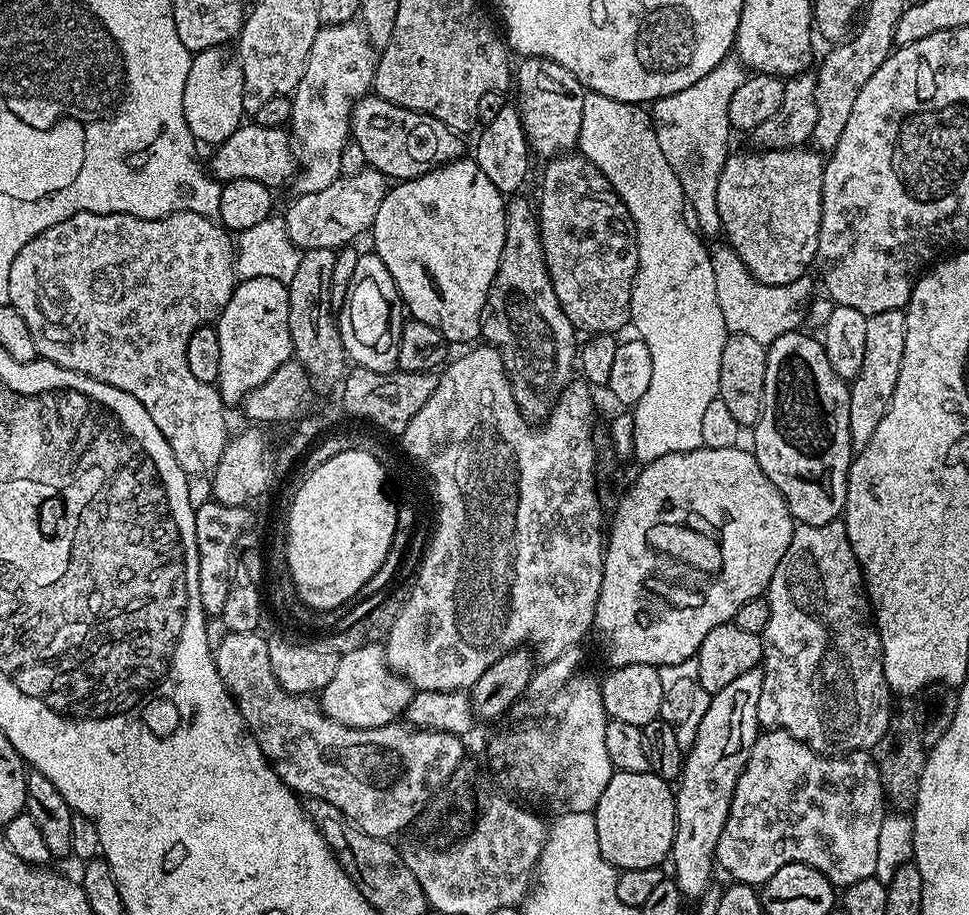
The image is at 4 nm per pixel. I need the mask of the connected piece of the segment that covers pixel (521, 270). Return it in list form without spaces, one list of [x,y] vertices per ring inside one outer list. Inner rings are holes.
[[[513,195],[504,210],[506,242],[490,286],[488,304],[482,310],[480,334],[487,347],[498,350],[521,416],[529,422],[543,422],[573,379],[578,333],[570,318],[566,318],[558,294],[554,294],[548,267],[544,265],[538,220],[522,197]]]

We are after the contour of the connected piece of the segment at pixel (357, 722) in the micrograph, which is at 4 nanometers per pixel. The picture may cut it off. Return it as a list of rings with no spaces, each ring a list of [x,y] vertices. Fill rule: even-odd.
[[[373,642],[341,655],[334,679],[319,693],[318,703],[331,720],[342,726],[381,728],[397,723],[407,713],[413,691],[412,685],[389,666],[383,647]]]

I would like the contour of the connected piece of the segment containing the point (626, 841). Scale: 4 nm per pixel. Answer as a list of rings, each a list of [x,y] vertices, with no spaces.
[[[613,771],[610,782],[606,782],[606,790],[602,790],[602,798],[598,798],[594,809],[596,817],[596,829],[598,830],[598,850],[602,850],[602,858],[617,870],[646,870],[647,868],[660,868],[671,857],[672,843],[676,833],[676,793],[669,781],[658,778],[650,771],[646,772],[617,772]]]

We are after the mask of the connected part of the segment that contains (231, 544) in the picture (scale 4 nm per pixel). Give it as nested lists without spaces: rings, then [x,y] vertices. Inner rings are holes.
[[[211,498],[205,500],[205,504],[195,505],[194,538],[198,542],[198,594],[202,598],[205,617],[209,617],[220,616],[226,606],[232,585],[234,557],[242,534],[253,525],[251,507],[243,504],[226,506]]]

